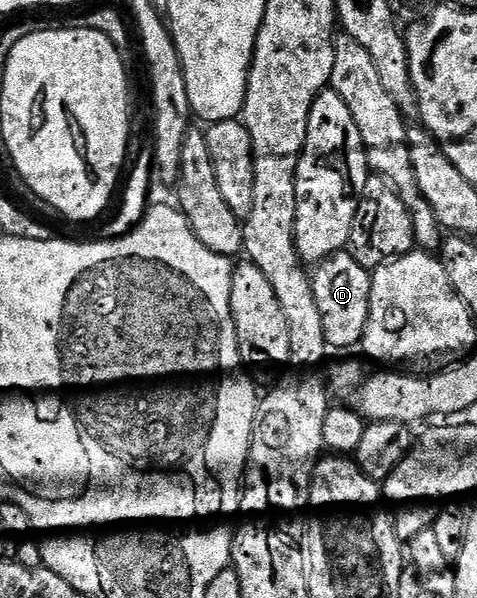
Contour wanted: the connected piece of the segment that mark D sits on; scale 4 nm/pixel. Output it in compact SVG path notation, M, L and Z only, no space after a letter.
M347 252L332 254L326 260L322 260L311 271L312 287L314 288L314 300L318 300L318 312L322 312L322 332L326 332L326 340L333 351L344 350L347 346L360 346L364 340L366 324L370 316L370 288L372 287L372 275L354 256Z

